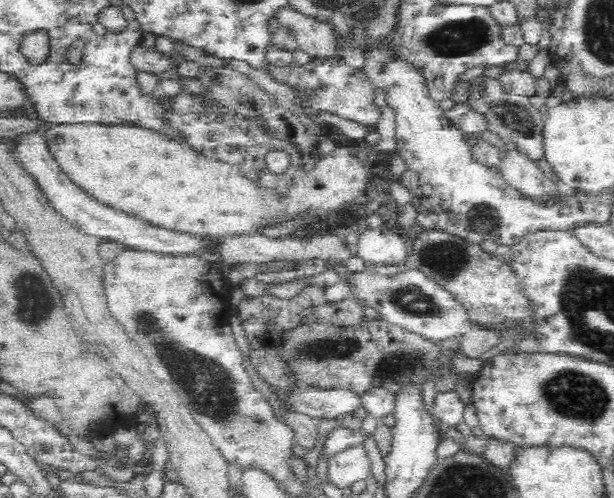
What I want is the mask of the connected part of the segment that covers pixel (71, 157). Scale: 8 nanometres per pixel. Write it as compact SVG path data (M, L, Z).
M66 124L46 126L43 130L43 135L45 143L48 145L50 152L54 155L54 158L56 158L56 161L58 161L58 165L62 168L62 170L70 176L70 179L77 186L82 187L84 191L86 191L89 195L92 195L92 197L98 199L100 202L114 207L116 210L122 211L127 215L145 220L152 226L157 226L158 228L175 230L186 234L195 234L215 240L261 234L262 230L266 230L266 228L282 226L282 224L292 222L292 220L300 220L300 218L304 218L304 214L306 214L306 218L308 218L308 220L313 220L315 222L320 221L322 220L322 212L336 212L336 210L340 210L342 206L345 207L346 204L350 204L350 202L354 202L356 198L363 196L364 187L368 184L365 167L355 156L350 155L345 143L342 143L338 149L333 150L331 153L328 153L324 157L316 160L314 163L314 170L310 170L310 178L312 178L312 180L306 180L308 184L298 184L298 182L296 182L296 176L294 176L294 178L290 180L290 188L288 188L288 184L286 184L286 186L284 186L286 190L284 190L284 192L278 192L276 188L268 188L268 185L260 186L260 184L256 184L252 178L248 178L245 174L242 176L242 174L240 174L242 171L237 165L231 164L230 162L224 162L224 160L218 160L218 158L208 158L208 156L200 154L198 149L194 148L194 146L190 143L181 143L180 141L176 141L174 138L170 138L163 132L159 132L156 129L127 124Z

